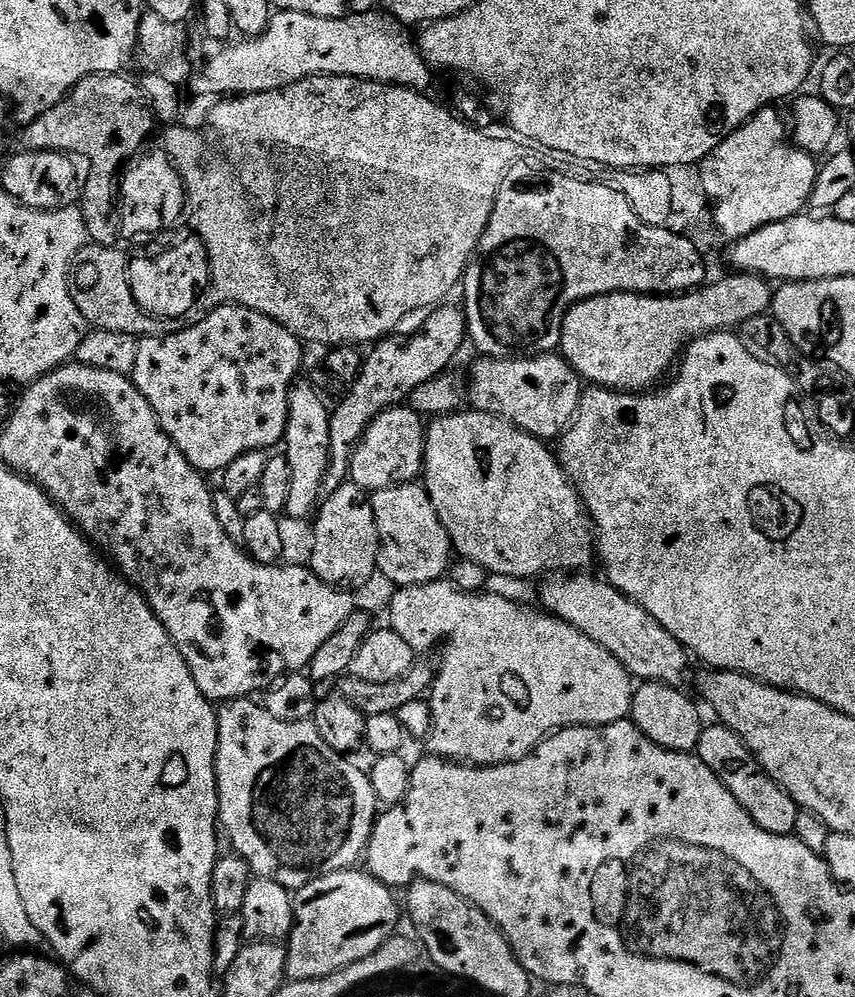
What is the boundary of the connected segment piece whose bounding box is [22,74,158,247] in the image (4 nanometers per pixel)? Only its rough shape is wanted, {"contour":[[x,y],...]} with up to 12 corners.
{"contour":[[128,74],[80,80],[23,147],[53,132],[88,159],[78,207],[91,243],[120,236],[118,177],[158,121]]}

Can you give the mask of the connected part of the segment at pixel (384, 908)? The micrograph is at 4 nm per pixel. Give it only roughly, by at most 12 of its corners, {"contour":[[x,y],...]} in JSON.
{"contour":[[367,871],[294,896],[287,975],[326,978],[397,935],[402,908]]}

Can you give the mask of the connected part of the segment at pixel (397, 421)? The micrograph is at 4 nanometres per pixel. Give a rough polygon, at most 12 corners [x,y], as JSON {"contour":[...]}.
{"contour":[[396,405],[353,449],[368,493],[421,479],[425,421]]}

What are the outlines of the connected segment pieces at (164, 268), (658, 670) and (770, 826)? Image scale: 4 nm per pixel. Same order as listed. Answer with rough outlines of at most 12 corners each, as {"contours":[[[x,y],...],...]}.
{"contours":[[[197,235],[127,261],[134,302],[184,320],[212,271]],[[599,575],[545,579],[541,605],[637,681],[683,685],[689,653]],[[719,722],[695,755],[738,806],[779,836],[795,833],[792,795]]]}

